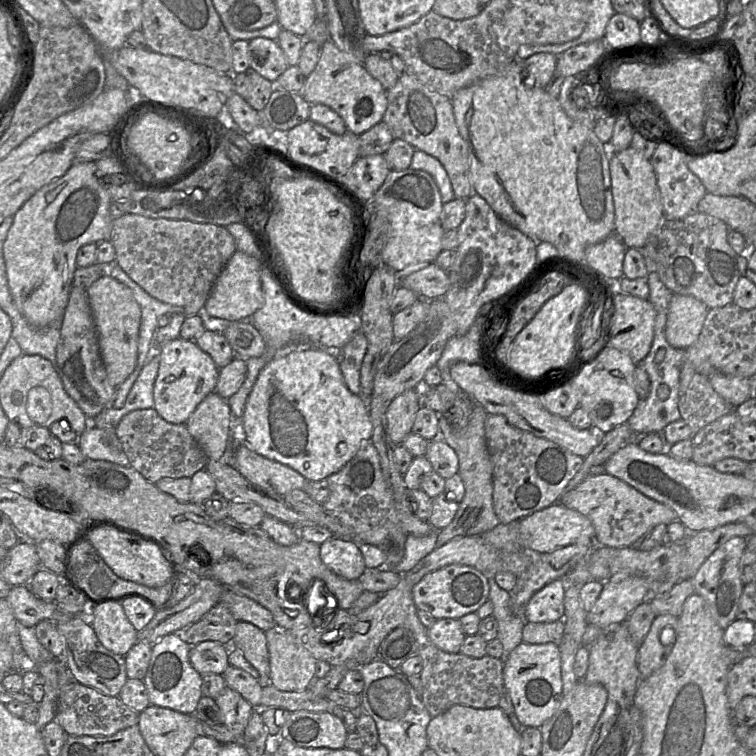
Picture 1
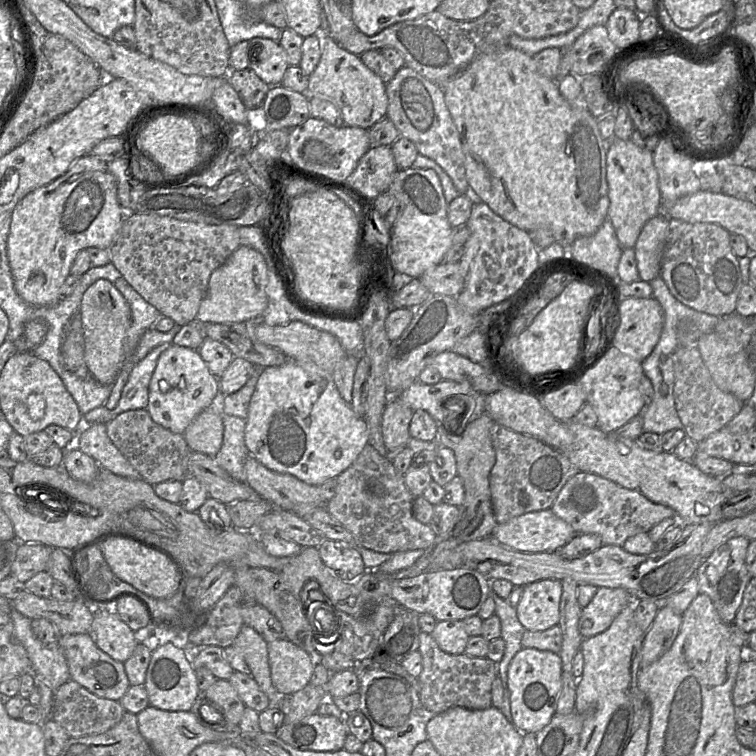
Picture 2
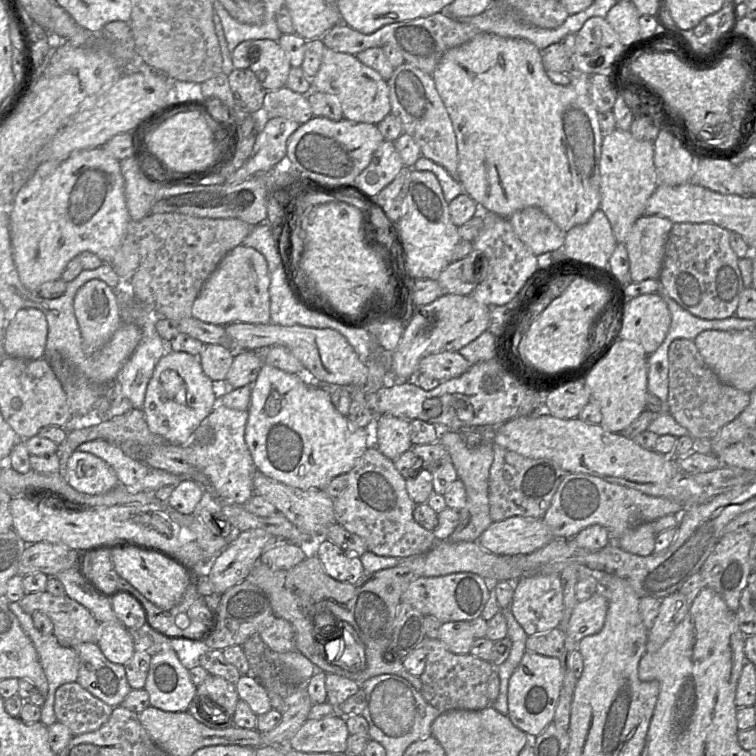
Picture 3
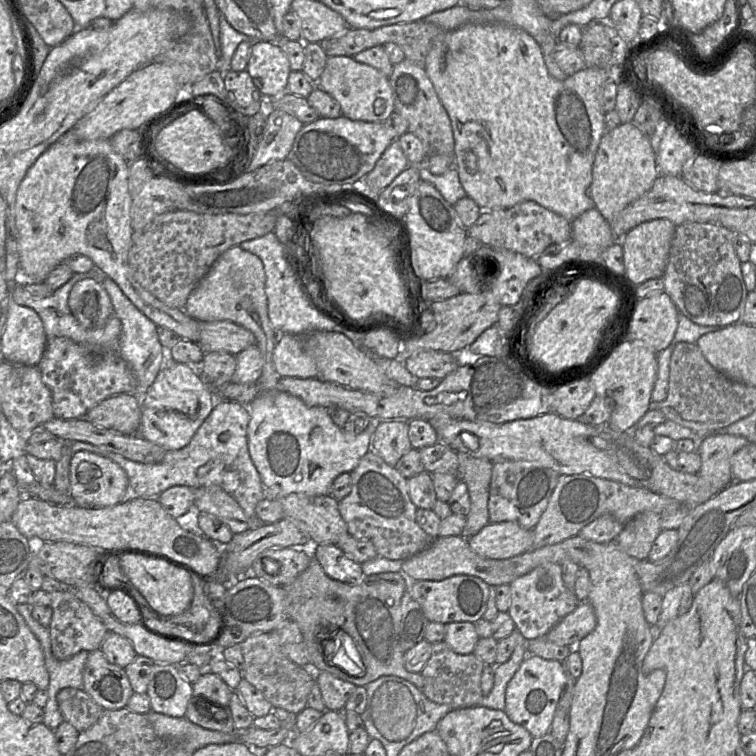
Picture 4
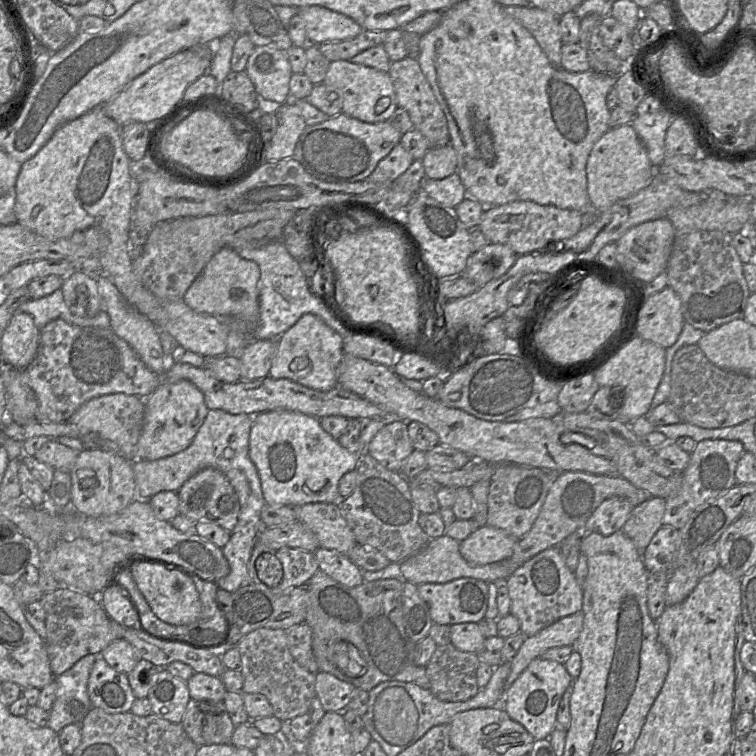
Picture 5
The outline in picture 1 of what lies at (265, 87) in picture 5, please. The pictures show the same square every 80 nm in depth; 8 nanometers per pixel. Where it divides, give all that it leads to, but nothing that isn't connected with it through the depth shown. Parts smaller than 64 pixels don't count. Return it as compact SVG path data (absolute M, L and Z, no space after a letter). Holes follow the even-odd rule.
M255 37L248 41L249 64L267 80L274 82L288 67L277 40Z

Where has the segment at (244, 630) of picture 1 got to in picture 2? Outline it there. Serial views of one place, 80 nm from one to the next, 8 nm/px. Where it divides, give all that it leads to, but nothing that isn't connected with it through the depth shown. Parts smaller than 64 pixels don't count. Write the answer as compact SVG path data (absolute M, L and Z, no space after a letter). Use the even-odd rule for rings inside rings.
M244 624L233 644L244 657L260 689L270 700L270 707L283 706L283 697L289 695L280 694L271 680L271 672L268 657L268 643L251 626Z

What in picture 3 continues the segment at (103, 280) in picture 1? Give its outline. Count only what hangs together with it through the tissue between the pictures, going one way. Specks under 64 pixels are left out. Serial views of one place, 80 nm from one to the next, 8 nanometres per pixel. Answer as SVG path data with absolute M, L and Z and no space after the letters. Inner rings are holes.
M90 280L80 287L73 308L88 354L106 345L122 323L117 292L101 280Z

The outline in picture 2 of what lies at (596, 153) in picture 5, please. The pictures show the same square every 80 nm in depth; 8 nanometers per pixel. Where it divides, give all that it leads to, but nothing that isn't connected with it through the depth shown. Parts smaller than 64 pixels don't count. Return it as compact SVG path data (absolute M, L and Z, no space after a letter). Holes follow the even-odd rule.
M612 138L606 155L609 209L617 239L623 249L634 248L643 226L662 211L662 197L653 152L636 146L631 139Z

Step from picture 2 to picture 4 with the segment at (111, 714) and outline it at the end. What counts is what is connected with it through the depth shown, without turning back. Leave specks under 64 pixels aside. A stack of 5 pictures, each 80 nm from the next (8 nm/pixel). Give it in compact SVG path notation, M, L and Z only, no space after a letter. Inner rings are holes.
M63 688L58 692L56 700L64 721L73 725L79 733L93 726L104 710L82 689Z

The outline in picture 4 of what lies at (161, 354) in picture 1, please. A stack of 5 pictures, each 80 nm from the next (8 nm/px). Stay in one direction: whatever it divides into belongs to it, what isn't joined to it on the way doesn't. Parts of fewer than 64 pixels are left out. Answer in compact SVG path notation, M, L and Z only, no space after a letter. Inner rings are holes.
M167 361L142 399L140 436L167 452L187 446L217 403L217 393L197 368Z

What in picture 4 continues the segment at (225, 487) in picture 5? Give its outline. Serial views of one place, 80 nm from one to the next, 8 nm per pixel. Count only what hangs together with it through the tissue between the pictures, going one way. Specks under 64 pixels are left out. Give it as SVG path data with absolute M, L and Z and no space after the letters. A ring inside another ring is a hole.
M218 486L195 489L194 506L200 513L216 516L228 525L233 534L240 534L263 524L257 517L249 519L237 501Z

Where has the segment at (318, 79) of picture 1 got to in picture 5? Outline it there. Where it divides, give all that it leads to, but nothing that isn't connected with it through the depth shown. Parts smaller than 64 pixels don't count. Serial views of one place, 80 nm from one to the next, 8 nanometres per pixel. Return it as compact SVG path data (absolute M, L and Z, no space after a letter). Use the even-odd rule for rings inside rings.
M337 60L329 64L323 83L342 96L342 113L367 123L387 121L397 109L397 97L388 72L351 62Z

